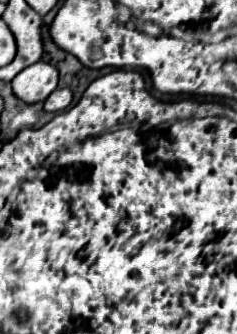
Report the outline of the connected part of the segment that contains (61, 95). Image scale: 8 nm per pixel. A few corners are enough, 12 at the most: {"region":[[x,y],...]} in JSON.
{"region":[[57,88],[47,100],[47,112],[61,112],[73,100],[71,88]]}

